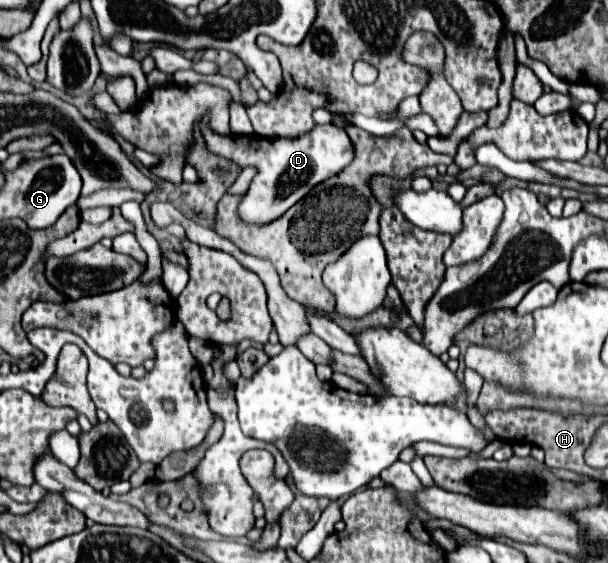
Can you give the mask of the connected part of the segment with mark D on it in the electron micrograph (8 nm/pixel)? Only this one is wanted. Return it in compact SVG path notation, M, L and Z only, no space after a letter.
M202 120L202 132L210 152L238 162L242 168L256 166L258 176L250 182L248 192L238 204L238 214L244 222L266 224L282 216L316 184L336 176L354 158L352 140L333 123L315 125L298 138L262 138L262 136L218 136L208 130L208 120Z

